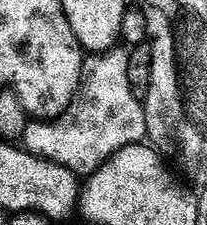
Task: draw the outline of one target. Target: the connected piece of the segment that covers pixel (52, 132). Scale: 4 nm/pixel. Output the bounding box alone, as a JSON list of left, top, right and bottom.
[24,45,146,177]

